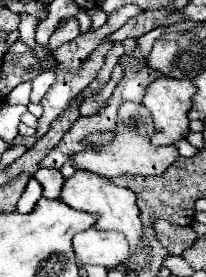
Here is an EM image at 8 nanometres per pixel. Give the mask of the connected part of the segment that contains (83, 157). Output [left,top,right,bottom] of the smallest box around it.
[69,102,179,178]

